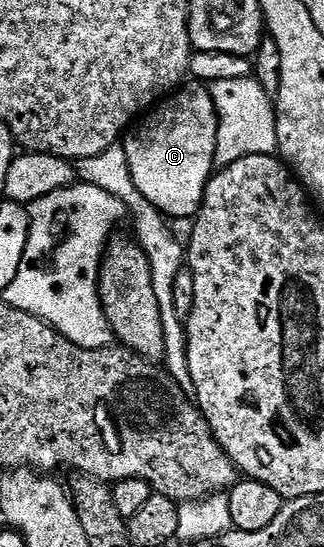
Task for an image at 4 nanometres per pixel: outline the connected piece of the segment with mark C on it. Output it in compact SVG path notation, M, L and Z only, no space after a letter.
M205 85L189 86L182 86L176 93L158 102L144 116L145 123L138 122L137 131L136 127L130 130L123 143L139 193L143 193L155 209L173 221L192 220L200 211L201 202L205 200L205 187L213 178L217 163L217 110L213 104L212 90Z

